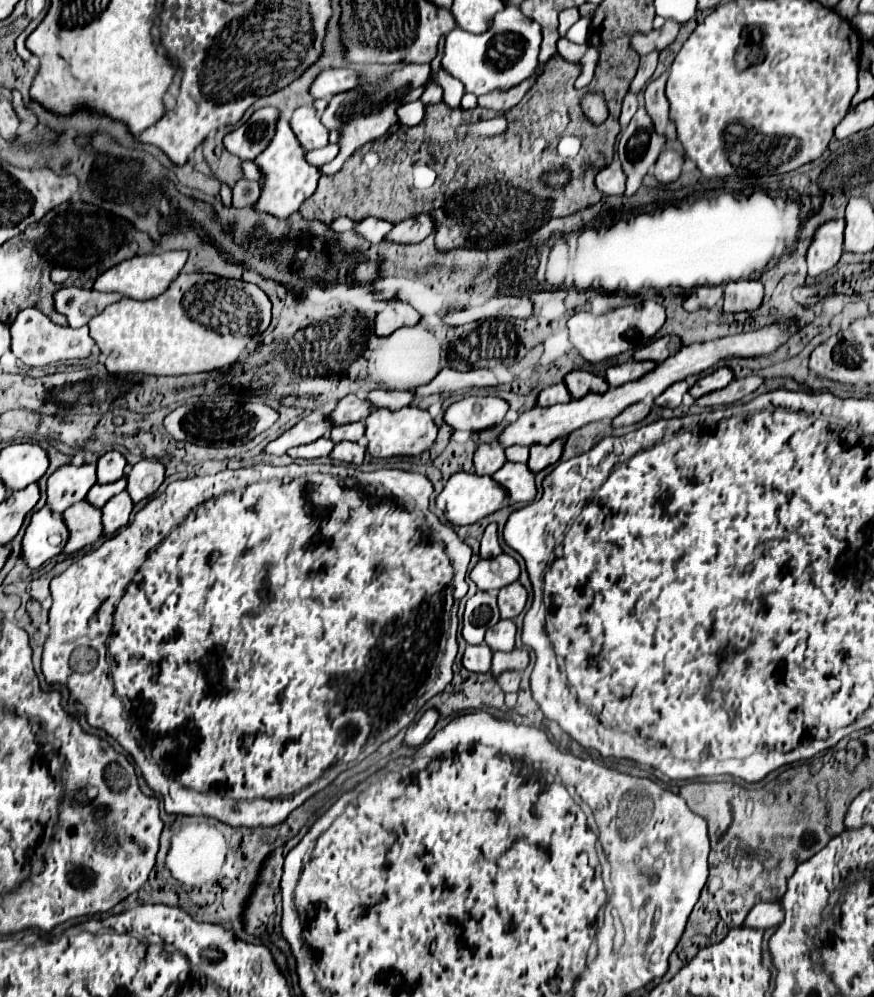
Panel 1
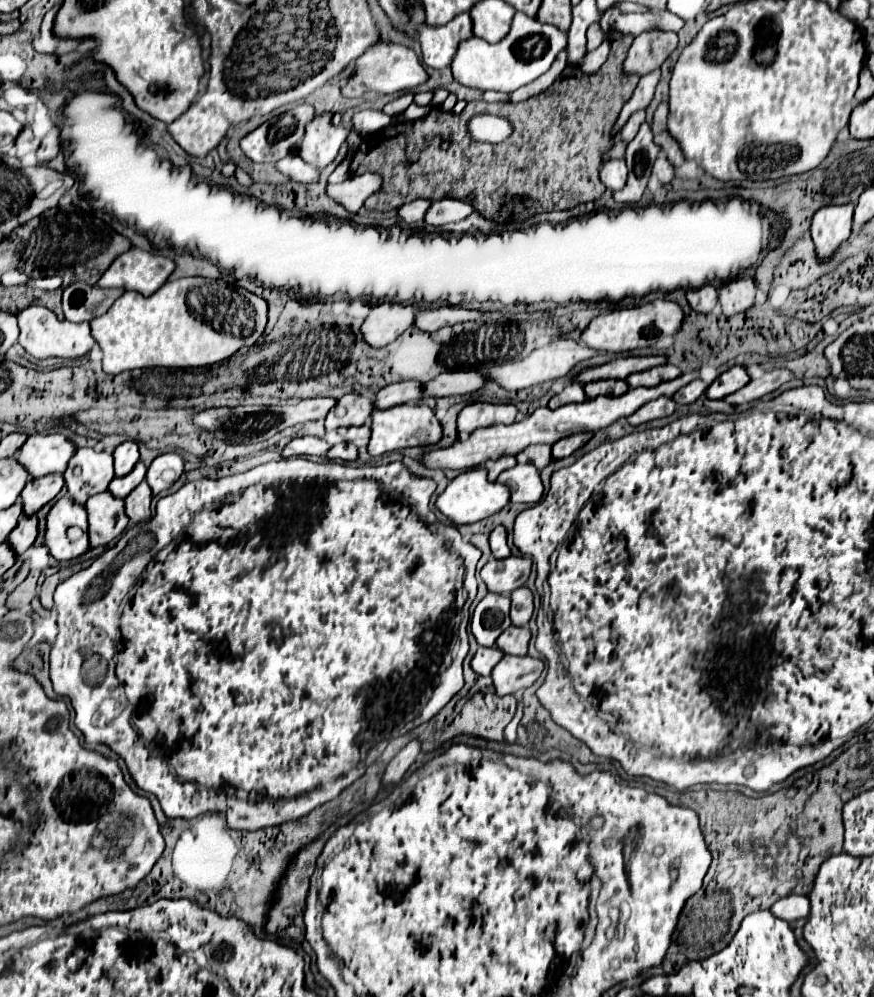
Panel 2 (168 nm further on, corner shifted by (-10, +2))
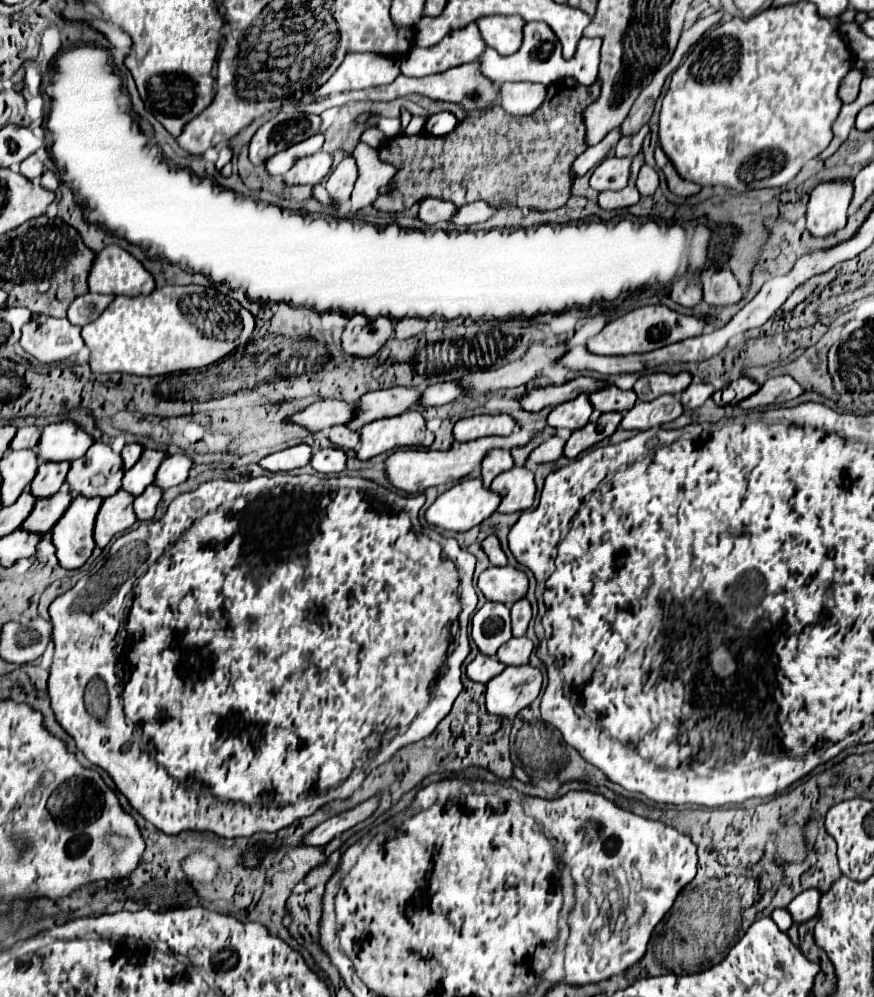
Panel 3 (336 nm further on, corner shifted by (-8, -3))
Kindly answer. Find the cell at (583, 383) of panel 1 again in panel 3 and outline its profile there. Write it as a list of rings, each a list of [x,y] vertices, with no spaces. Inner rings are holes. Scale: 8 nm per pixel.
[[[607,386],[603,390],[597,390],[593,394],[589,394],[589,400],[593,404],[593,408],[597,408],[599,412],[623,412],[633,408],[635,404],[635,392],[633,390],[619,390],[617,386]]]

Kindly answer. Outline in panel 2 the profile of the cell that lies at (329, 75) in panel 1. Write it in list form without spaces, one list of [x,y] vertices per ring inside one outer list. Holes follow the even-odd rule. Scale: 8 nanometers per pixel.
[[[379,41],[371,45],[367,53],[357,59],[355,67],[355,75],[341,87],[341,93],[345,97],[363,97],[365,93],[407,93],[427,81],[427,71],[419,63],[417,53],[405,45],[391,41]]]

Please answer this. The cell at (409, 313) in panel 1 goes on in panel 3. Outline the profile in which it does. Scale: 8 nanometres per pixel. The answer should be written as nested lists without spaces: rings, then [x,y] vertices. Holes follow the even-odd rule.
[[[357,314],[349,320],[343,332],[343,348],[351,356],[373,356],[377,354],[389,338],[395,336],[395,320],[379,316],[375,320]]]

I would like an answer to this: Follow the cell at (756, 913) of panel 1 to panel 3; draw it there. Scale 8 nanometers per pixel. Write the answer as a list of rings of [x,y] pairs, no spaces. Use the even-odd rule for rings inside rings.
[[[807,890],[807,892],[801,892],[789,906],[787,906],[787,912],[791,914],[793,922],[795,924],[803,924],[807,920],[811,920],[817,910],[819,910],[819,898],[821,898],[821,892],[819,890]]]

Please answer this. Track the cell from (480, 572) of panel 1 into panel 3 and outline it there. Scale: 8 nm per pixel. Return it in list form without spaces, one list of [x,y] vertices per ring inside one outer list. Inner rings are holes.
[[[489,566],[485,572],[481,572],[477,586],[487,600],[503,602],[505,606],[511,606],[513,602],[525,596],[527,574],[513,566],[503,566],[503,568]]]

